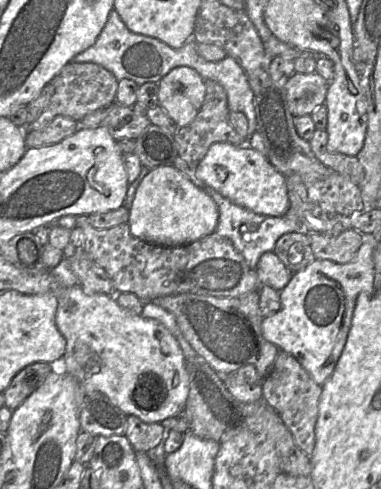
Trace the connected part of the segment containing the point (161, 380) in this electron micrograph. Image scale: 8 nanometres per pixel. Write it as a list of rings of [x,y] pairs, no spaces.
[[[81,285],[60,287],[55,292],[58,307],[56,325],[66,339],[66,372],[107,395],[126,415],[135,415],[146,423],[161,423],[185,409],[189,391],[186,358],[173,334],[157,319],[145,318],[119,306],[115,295],[88,294]]]

